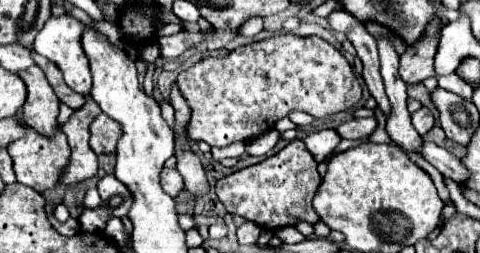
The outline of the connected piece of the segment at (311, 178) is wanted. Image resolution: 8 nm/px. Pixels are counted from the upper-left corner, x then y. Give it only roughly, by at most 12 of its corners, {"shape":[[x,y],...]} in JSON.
{"shape":[[303,140],[217,182],[263,230],[319,222],[319,162]]}

